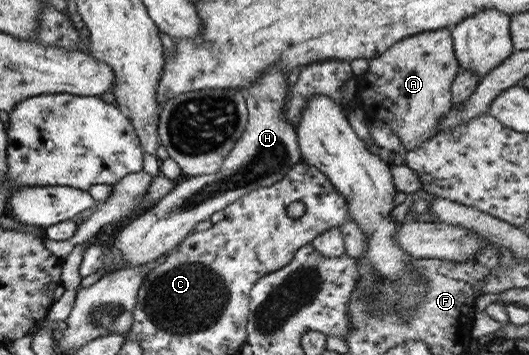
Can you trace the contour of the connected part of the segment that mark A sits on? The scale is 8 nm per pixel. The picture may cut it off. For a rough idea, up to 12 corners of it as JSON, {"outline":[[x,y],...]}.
{"outline":[[450,29],[367,60],[366,121],[405,150],[437,133],[460,70]]}

